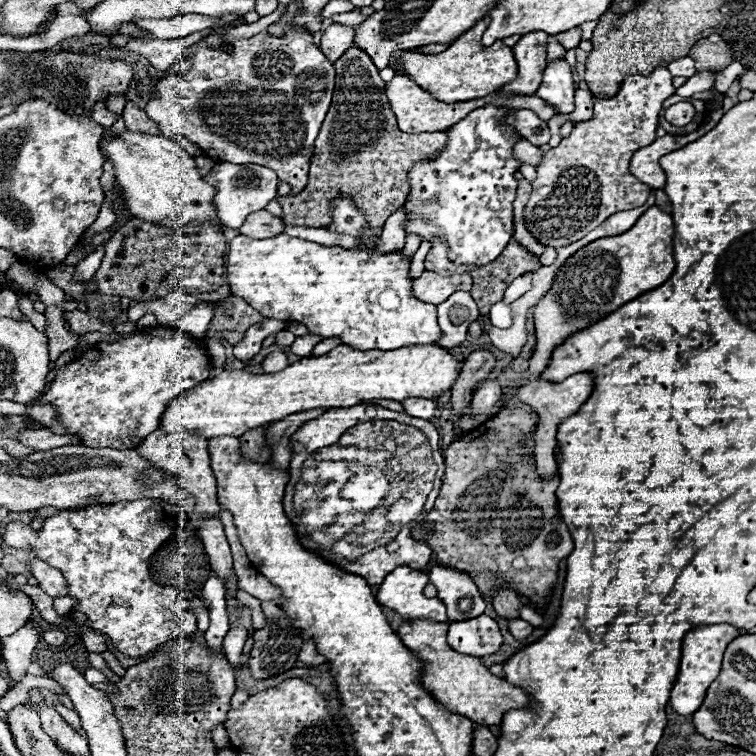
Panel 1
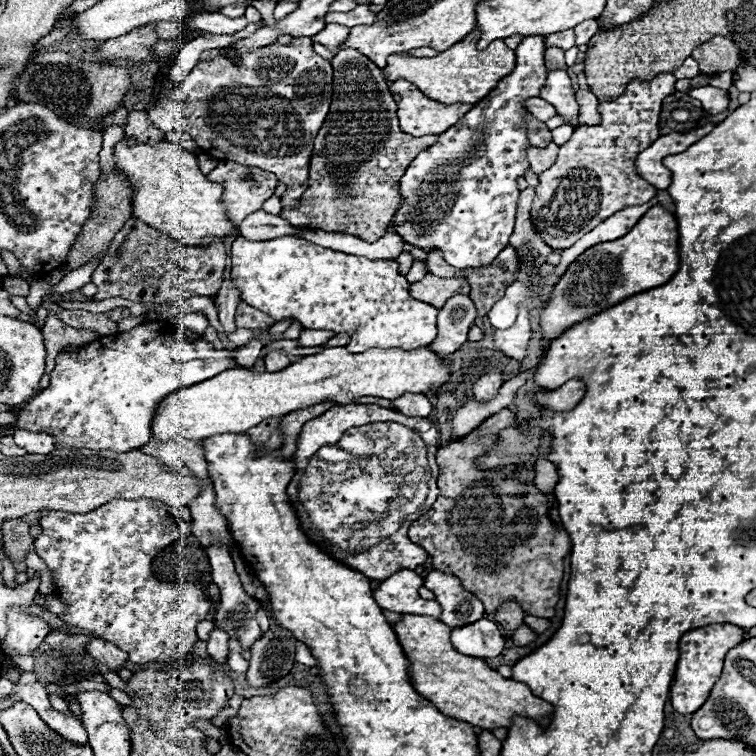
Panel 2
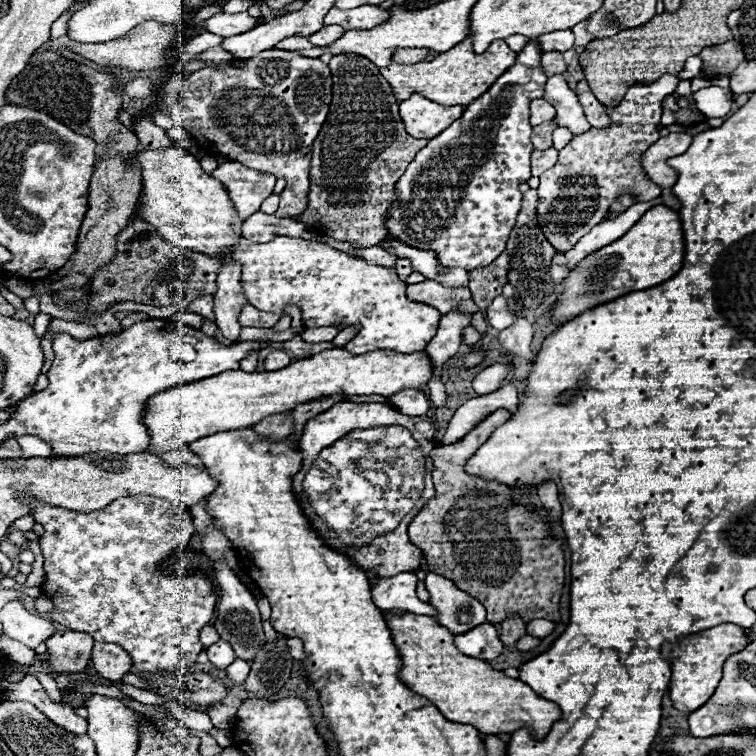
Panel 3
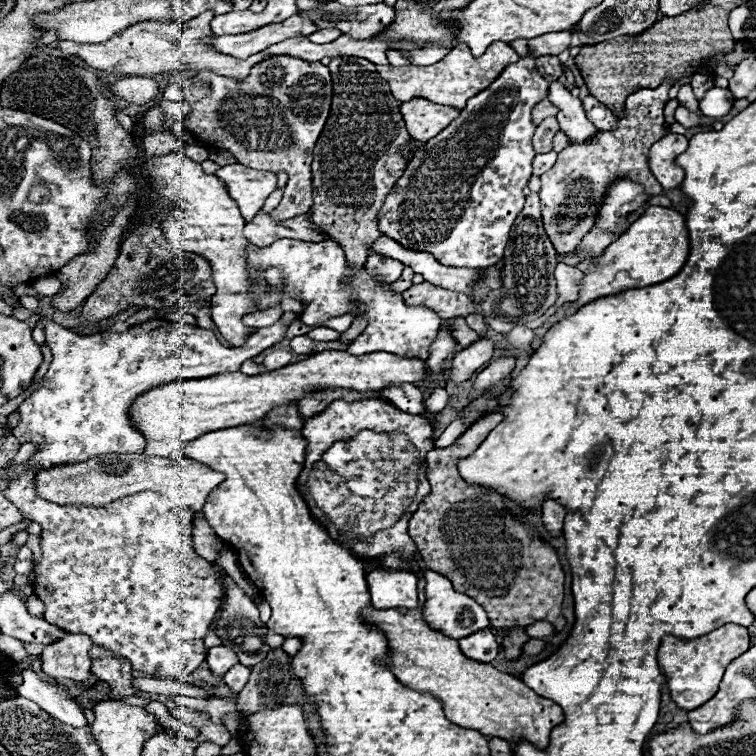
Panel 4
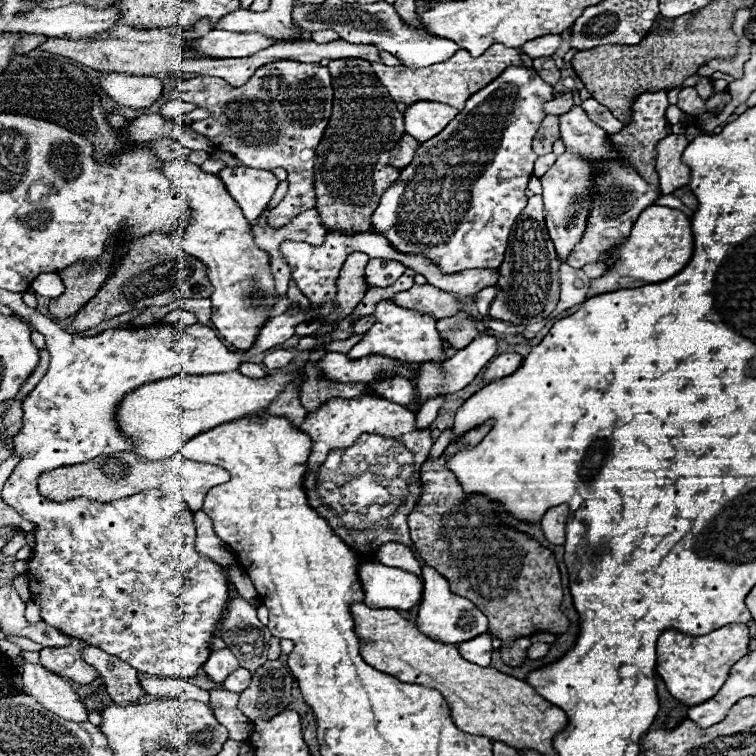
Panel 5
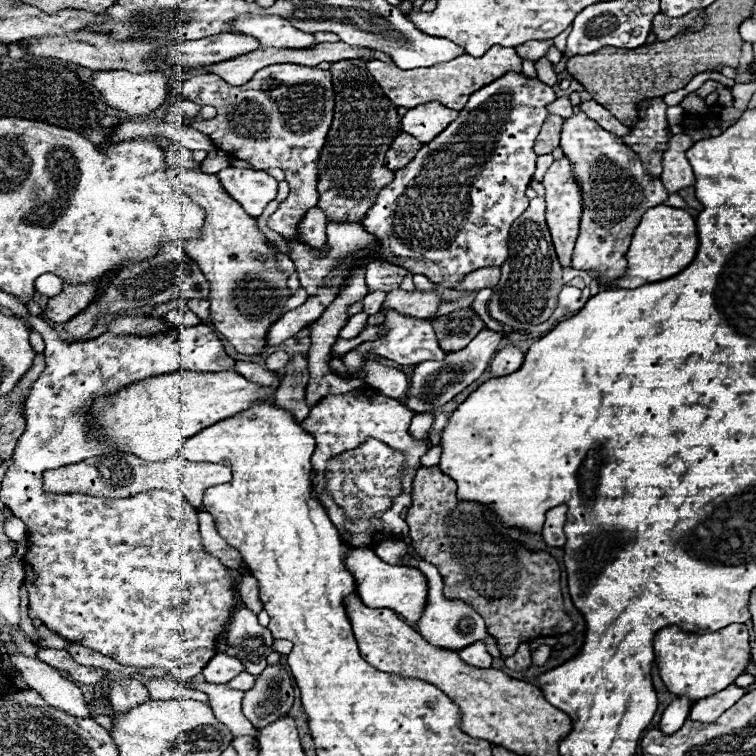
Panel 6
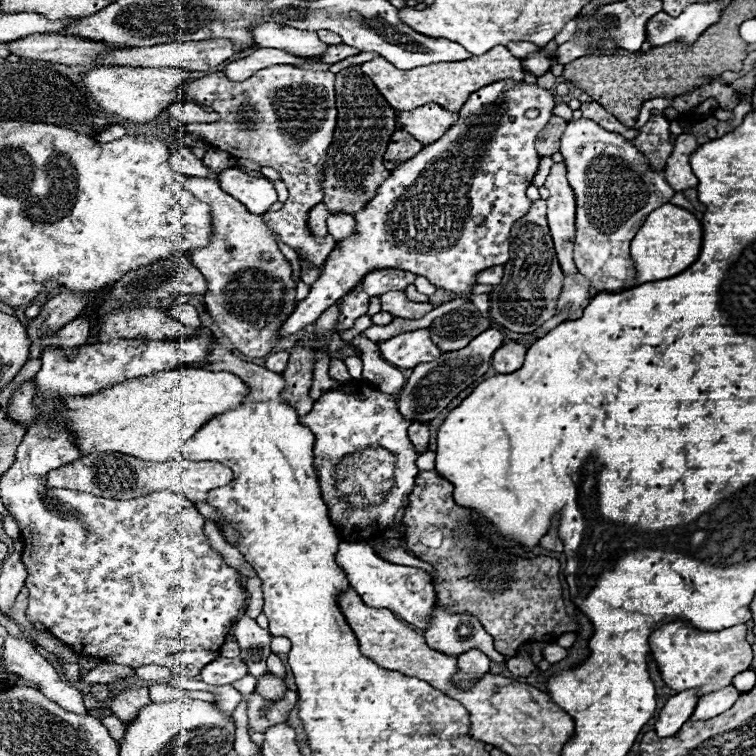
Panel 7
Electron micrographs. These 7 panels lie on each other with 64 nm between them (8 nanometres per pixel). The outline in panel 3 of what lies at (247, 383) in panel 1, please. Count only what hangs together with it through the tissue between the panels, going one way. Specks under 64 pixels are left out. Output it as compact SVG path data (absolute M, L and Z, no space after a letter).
M332 348L318 352L310 358L298 360L294 364L288 364L288 368L280 368L274 372L242 372L242 370L226 370L220 376L212 376L210 380L196 380L194 384L178 384L166 392L158 392L158 396L152 396L146 400L146 416L142 420L148 426L150 434L150 452L170 452L174 450L174 438L180 442L194 442L202 436L210 436L216 432L226 430L242 430L256 426L262 418L294 410L302 402L310 402L316 398L332 396L332 394L346 394L346 396L360 396L360 394L380 394L390 396L404 388L422 388L428 384L432 376L432 364L430 358L424 352L414 354L398 354L392 350L372 350L360 356L354 356L346 352L344 348Z

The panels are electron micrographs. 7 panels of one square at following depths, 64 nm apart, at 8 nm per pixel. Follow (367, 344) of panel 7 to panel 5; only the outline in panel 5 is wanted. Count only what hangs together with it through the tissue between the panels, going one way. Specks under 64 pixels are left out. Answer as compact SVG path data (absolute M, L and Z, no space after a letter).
M394 376L394 380L378 380L378 384L370 384L372 390L382 396L388 398L396 404L406 406L408 410L414 410L414 386L410 380L402 380L402 376Z

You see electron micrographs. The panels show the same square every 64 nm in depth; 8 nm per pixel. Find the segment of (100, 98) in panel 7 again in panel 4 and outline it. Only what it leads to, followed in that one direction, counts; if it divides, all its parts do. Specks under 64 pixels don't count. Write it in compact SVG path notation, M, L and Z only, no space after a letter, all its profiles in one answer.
M130 76L130 78L118 78L112 82L110 92L122 100L128 100L132 104L146 104L158 94L158 82L154 78L146 76Z

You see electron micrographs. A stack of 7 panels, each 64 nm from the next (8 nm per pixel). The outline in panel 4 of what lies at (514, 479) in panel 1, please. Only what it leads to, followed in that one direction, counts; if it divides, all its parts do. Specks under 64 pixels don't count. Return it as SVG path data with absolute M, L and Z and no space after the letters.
M488 414L486 418L472 424L452 446L428 452L426 478L430 482L430 494L412 514L408 534L414 538L418 552L430 570L446 576L456 592L468 594L470 598L478 600L478 604L482 604L490 618L490 628L500 636L506 636L506 630L510 628L528 628L534 622L550 622L558 632L566 626L566 620L558 608L558 604L562 606L564 572L556 550L544 544L528 524L522 524L518 518L514 518L500 494L488 488L468 486L456 470L456 460L472 454L478 444L482 444L482 440L490 434L490 430L496 428L496 424L500 422L502 414Z

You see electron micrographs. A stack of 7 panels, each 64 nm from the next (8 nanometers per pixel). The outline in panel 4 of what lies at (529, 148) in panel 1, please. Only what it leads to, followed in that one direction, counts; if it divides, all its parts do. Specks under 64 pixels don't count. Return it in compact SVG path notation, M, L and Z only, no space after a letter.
M548 152L548 154L536 154L534 158L534 176L542 176L546 170L550 170L556 164L556 152Z

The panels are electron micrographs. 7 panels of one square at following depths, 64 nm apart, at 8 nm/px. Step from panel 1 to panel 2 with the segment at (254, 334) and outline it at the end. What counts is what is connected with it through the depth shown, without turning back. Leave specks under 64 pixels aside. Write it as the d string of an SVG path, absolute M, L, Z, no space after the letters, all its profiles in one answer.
M256 338L256 340L250 340L246 346L242 346L238 350L238 356L236 356L236 362L242 366L242 368L252 368L254 362L258 360L260 356L260 350L262 350L262 342Z

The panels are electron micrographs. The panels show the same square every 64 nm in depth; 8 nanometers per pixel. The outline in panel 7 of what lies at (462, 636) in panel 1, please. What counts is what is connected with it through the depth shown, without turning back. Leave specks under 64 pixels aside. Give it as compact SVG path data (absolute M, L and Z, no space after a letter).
M470 650L470 652L460 654L458 656L458 676L454 678L454 684L458 684L458 688L470 688L470 684L474 684L478 676L488 672L488 666L490 666L490 660L480 650Z

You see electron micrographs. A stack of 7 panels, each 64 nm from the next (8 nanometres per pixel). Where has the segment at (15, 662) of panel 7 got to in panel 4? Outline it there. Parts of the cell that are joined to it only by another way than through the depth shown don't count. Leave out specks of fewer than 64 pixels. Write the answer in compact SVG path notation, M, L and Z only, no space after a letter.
M32 668L24 670L22 676L24 676L24 682L22 682L22 686L16 688L18 696L24 696L24 698L36 702L50 716L54 716L56 720L70 724L74 728L84 728L88 724L82 714L82 708L64 690L64 686L60 686L58 682L48 684Z

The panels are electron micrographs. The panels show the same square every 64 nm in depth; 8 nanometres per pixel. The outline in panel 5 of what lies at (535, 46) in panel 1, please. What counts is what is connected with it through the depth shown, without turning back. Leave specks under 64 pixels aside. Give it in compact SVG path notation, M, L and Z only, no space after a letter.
M514 66L514 68L506 68L506 72L502 72L502 76L498 76L498 80L490 82L486 88L482 88L482 92L476 92L474 96L470 96L470 100L466 102L464 110L434 138L430 138L428 142L422 142L420 148L414 154L414 160L400 170L398 180L386 188L386 192L380 198L378 208L372 214L372 228L376 234L386 236L390 240L390 244L402 252L402 254L412 254L412 256L428 256L434 264L438 264L438 268L442 268L442 272L462 272L462 270L470 270L470 268L498 268L504 260L504 252L508 246L508 236L512 230L514 220L522 214L522 210L526 208L526 186L528 180L532 178L534 172L534 160L536 154L532 150L532 140L538 132L538 124L544 120L544 112L542 112L542 104L554 98L554 88L550 84L546 84L534 70L526 70L524 66Z

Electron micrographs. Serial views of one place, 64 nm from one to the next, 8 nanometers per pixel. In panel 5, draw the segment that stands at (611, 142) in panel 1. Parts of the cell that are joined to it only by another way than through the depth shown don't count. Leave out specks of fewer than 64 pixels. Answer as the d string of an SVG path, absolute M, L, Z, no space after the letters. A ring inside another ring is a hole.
M656 92L656 94L642 94L634 100L632 104L632 122L624 126L624 130L620 134L612 134L612 142L616 144L616 148L620 150L620 154L638 170L638 174L650 182L658 186L658 172L656 172L656 146L660 140L664 140L670 132L668 130L668 122L666 122L666 108L668 108L668 100L666 100L666 92ZM564 152L562 156L558 156L558 160L550 166L550 170L540 178L542 180L542 188L544 188L544 208L546 208L546 226L550 232L550 238L556 246L558 258L564 262L568 258L568 254L574 250L574 246L578 244L578 240L584 234L586 228L586 218L588 218L588 210L590 210L590 202L592 202L592 182L594 182L594 170L592 164L588 160L582 160L578 156L574 156L572 152Z

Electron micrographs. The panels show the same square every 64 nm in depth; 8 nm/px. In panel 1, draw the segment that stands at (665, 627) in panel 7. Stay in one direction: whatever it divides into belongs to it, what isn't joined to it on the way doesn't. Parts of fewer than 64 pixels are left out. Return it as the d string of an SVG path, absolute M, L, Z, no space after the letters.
M714 624L714 626L698 626L694 630L690 630L684 640L682 640L682 660L680 660L680 670L678 670L678 678L674 682L672 694L670 694L670 706L682 714L694 714L698 710L698 706L702 704L708 686L718 678L718 672L722 668L722 656L724 650L728 648L730 640L734 640L734 636L740 636L740 630L730 626L730 624Z

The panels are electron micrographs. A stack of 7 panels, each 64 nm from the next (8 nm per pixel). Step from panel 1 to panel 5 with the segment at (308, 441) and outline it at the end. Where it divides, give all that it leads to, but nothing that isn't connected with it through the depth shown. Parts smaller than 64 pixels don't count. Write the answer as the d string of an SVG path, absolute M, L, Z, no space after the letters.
M361 395L354 400L328 400L326 404L322 404L322 408L318 408L318 412L310 412L306 416L306 420L300 424L300 430L306 432L314 446L308 458L308 474L304 480L304 488L310 494L310 498L314 498L316 506L322 506L322 500L318 500L314 488L316 488L316 472L322 466L322 460L326 460L326 456L332 452L332 448L348 448L350 444L354 444L354 440L358 440L358 436L362 436L362 432L378 432L378 436L390 436L394 440L402 440L402 444L406 444L406 448L410 448L410 452L414 452L414 466L420 468L427 460L428 453L432 448L433 442L430 438L430 430L416 430L414 428L414 418L416 414L402 408L400 404L394 404L392 400L382 400L377 395Z

